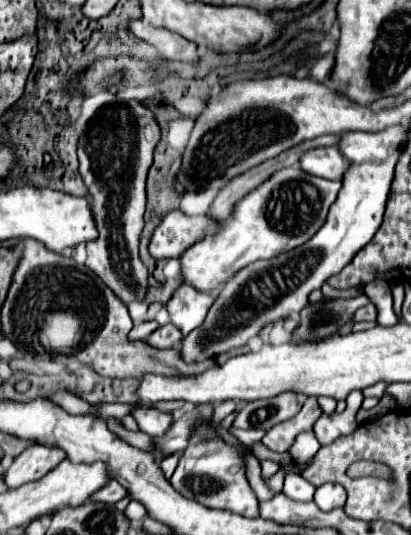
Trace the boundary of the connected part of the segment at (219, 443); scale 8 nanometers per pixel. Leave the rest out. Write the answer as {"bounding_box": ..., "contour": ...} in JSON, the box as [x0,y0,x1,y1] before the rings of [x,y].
{"bounding_box":[169,438,259,518],"contour":[[[215,438],[215,442],[203,442],[203,446],[189,444],[169,482],[181,496],[197,500],[209,508],[225,508],[249,518],[255,518],[259,514],[257,498],[245,478],[239,450],[225,444],[221,438]]]}

